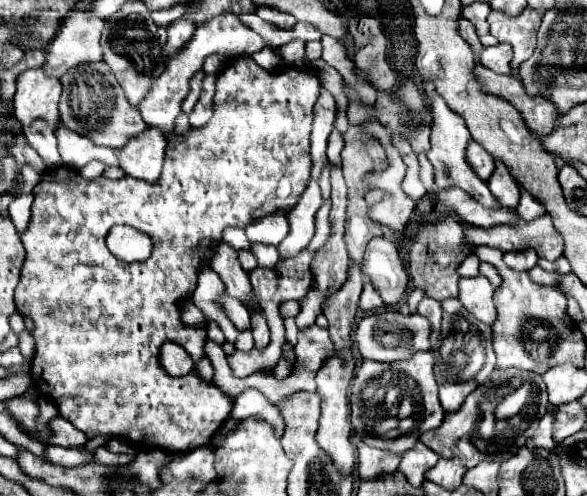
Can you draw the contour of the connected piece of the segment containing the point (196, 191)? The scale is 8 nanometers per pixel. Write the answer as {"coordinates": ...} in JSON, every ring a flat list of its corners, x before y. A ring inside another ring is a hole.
{"coordinates":[[238,57,238,59,230,61,218,73,216,95,214,95,214,117,204,127,190,129,184,135,174,137,174,145,170,145,170,149,166,153,166,161,164,161,164,169,162,169,162,181,158,181,154,185,146,185,146,181,134,181,134,177,124,177,120,181,98,177,94,181,86,181,84,177,80,177,80,173,76,173,72,169,60,167,56,171,56,167,54,167,34,187,32,219,30,219,26,233,22,235,22,245,26,249,26,261,22,265,20,283,16,289,16,307,18,307,18,313,22,313,34,321,32,337,36,341,36,353,32,359,32,381,34,381,34,385,38,385,34,389,38,393,42,393,44,397,56,401,60,415,64,419,68,419,76,429,80,429,88,439,104,435,104,437,116,437,122,441,130,441,130,445,136,445,136,447,156,447,156,449,164,449,170,453,186,453,192,447,196,449,196,447,206,445,216,435,216,431,224,425,224,421,228,419,230,409,232,409,232,399,224,391,220,391,214,383,204,381,198,371,190,371,184,377,168,375,160,363,160,347,166,341,172,341,172,343,178,343,186,349,186,353,192,357,194,365,198,365,202,361,206,331,184,327,180,321,178,303,182,299,186,299,188,295,192,295,192,291,196,289,196,275,198,275,198,267,200,267,198,261,202,261,204,257,208,259,210,253,206,253,206,241,210,241,210,237,222,237,224,227,232,227,232,225,234,227,246,227,252,219,270,215,276,211,286,213,298,203,298,199,304,193,308,179,310,179,312,107,320,95,320,87,322,87,320,77,312,69,306,71,300,67,284,67,280,73,270,73,270,71,262,69,260,65,256,65,250,57],[282,181,284,181,284,195,278,193,282,187],[112,225,132,225,138,231,148,233,154,239,152,257,148,261,142,261,142,263,116,263,114,255,106,247,106,235,108,235]]}

